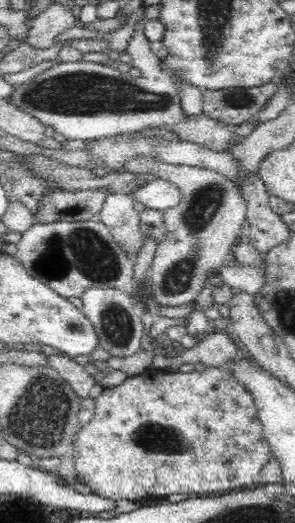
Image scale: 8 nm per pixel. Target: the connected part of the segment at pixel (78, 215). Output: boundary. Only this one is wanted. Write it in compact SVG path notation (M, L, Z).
M100 189L79 190L75 192L56 192L51 198L46 198L40 206L37 215L39 223L54 223L55 221L86 221L94 218L100 211L106 193Z

